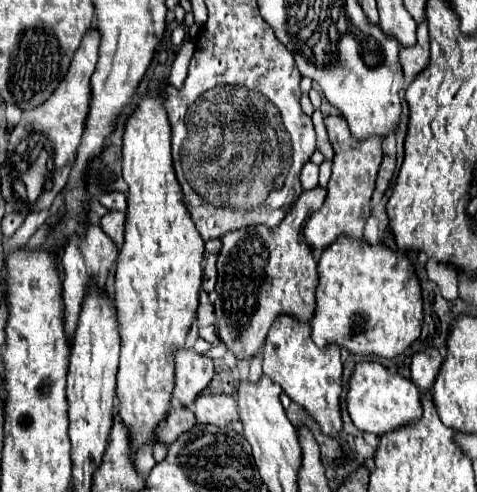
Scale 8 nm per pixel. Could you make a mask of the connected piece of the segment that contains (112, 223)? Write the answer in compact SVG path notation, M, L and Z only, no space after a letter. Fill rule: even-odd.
M107 212L101 218L103 232L115 242L117 248L121 248L121 244L123 244L123 226L125 226L125 214L123 212Z

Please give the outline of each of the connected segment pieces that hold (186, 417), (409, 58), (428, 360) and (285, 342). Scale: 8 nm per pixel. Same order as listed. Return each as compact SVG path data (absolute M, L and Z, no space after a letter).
M175 406L169 410L167 422L163 428L159 428L159 436L157 440L165 446L171 446L183 432L191 430L195 426L195 414L191 412L191 408L183 408L183 406Z
M427 22L417 26L417 44L411 48L401 48L399 62L405 72L405 80L413 82L415 76L427 66L429 62L429 32Z
M425 350L413 356L411 380L421 390L421 394L427 394L431 390L441 364L443 364L443 356L439 354L439 350Z
M279 316L269 330L263 352L263 374L275 380L283 392L317 422L325 436L339 436L343 428L341 420L341 390L343 370L339 360L339 348L317 348L311 340L309 324L299 324L289 316Z

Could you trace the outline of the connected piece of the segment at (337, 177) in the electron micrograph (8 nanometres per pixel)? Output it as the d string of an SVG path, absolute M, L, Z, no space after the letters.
M327 116L325 126L329 132L329 142L335 152L333 158L333 172L327 184L327 198L323 206L309 218L305 224L305 242L307 246L319 254L323 252L331 242L335 242L339 236L347 236L353 240L363 238L363 226L371 214L371 194L375 190L375 178L381 164L381 138L371 140L355 140L349 134L347 122L341 116Z

